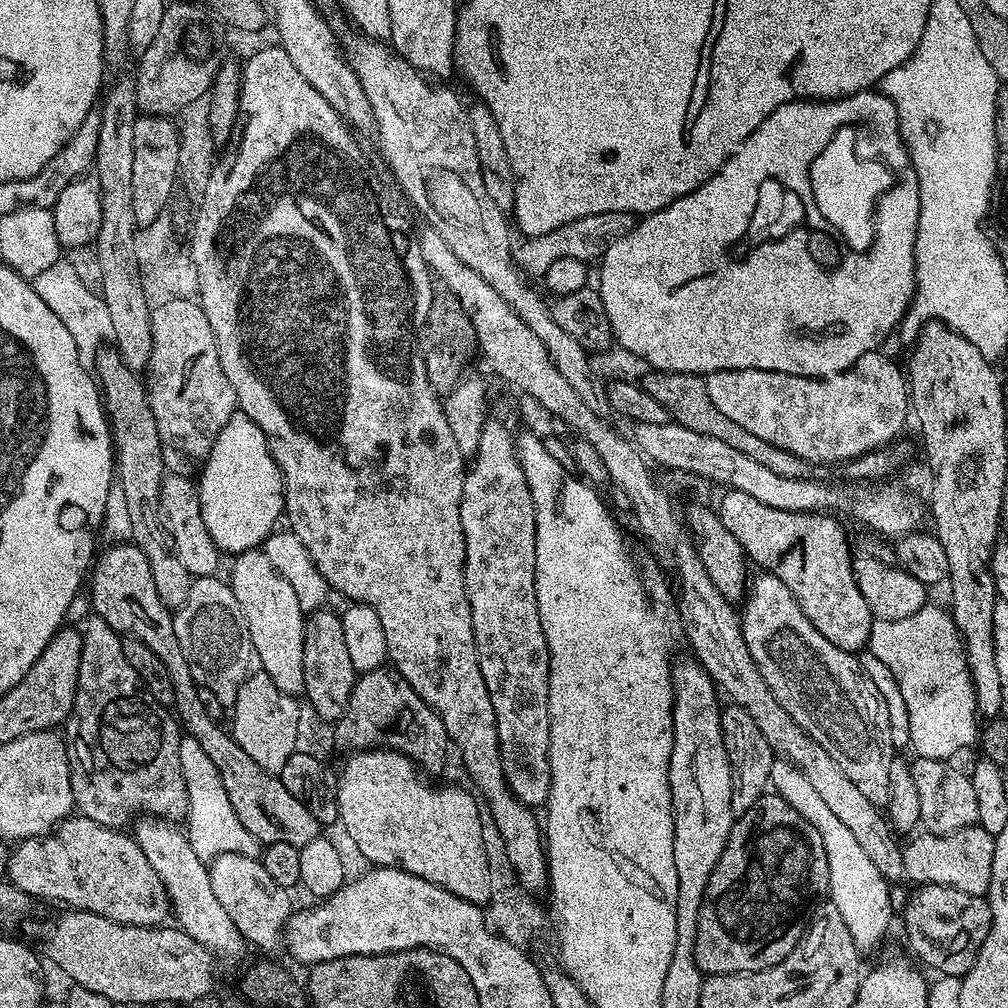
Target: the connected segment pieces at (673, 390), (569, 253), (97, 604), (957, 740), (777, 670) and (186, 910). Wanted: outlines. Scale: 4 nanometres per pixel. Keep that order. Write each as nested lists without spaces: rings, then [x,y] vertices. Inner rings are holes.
[[[649,370],[642,379],[642,387],[646,394],[650,394],[650,398],[654,398],[654,402],[662,402],[662,406],[666,406],[669,417],[675,423],[686,426],[686,430],[695,430],[698,434],[710,434],[710,438],[719,438],[725,446],[746,454],[746,458],[758,462],[758,466],[768,467],[774,474],[782,474],[782,478],[819,482],[829,479],[827,477],[830,472],[829,465],[812,464],[778,446],[770,446],[770,442],[765,442],[762,438],[750,434],[750,430],[745,430],[743,426],[738,426],[738,422],[732,421],[727,414],[722,414],[722,410],[718,410],[718,406],[714,406],[713,400],[710,399],[710,390],[706,390],[706,379],[703,375],[694,372]]]
[[[607,211],[603,214],[586,215],[564,226],[556,227],[546,234],[525,237],[522,244],[513,249],[513,260],[517,267],[530,278],[542,278],[550,265],[561,258],[576,258],[585,262],[594,262],[604,255],[613,242],[622,238],[636,225],[637,217],[626,211]]]
[[[134,542],[113,544],[105,549],[104,553],[99,553],[90,572],[91,611],[101,616],[121,637],[133,636],[138,638],[138,642],[146,642],[146,646],[150,646],[150,650],[162,658],[162,666],[166,666],[170,674],[176,695],[175,715],[183,731],[194,737],[198,746],[202,746],[206,758],[214,762],[214,770],[218,770],[218,778],[222,778],[222,786],[226,786],[226,798],[230,798],[230,806],[234,806],[234,814],[238,814],[238,822],[242,822],[248,833],[264,846],[274,842],[290,842],[290,846],[300,849],[306,842],[321,835],[321,824],[314,814],[310,814],[310,810],[306,810],[306,806],[302,806],[302,802],[298,802],[298,798],[294,798],[294,794],[290,794],[290,790],[286,790],[286,786],[282,786],[279,775],[267,772],[261,764],[254,762],[254,758],[250,758],[250,754],[238,746],[229,729],[206,714],[198,698],[196,679],[190,674],[178,634],[174,634],[173,613],[164,605],[162,598],[158,598],[158,589],[154,587],[146,554],[142,554]]]
[[[924,607],[918,610],[918,614],[910,614],[910,618],[873,619],[867,651],[873,652],[878,662],[886,665],[890,674],[894,674],[898,682],[898,690],[902,690],[902,698],[906,701],[906,714],[910,714],[911,751],[916,751],[915,755],[922,760],[934,758],[935,760],[951,761],[955,752],[970,747],[975,740],[977,743],[978,713],[975,690],[964,653],[964,642],[959,630],[956,629],[951,611],[947,607],[932,607]]]
[[[761,571],[753,575],[750,587],[746,593],[746,599],[742,604],[740,612],[740,629],[746,638],[746,647],[750,650],[750,658],[758,666],[762,678],[766,678],[766,686],[782,702],[782,710],[842,766],[842,774],[870,798],[870,802],[877,806],[887,805],[890,798],[890,762],[894,755],[892,739],[890,738],[890,718],[886,710],[886,702],[882,694],[878,694],[878,686],[870,682],[864,669],[860,667],[859,659],[853,653],[834,646],[802,614],[802,606],[790,594],[786,582],[774,574]]]
[[[141,815],[135,821],[136,832],[134,838],[146,854],[150,866],[164,883],[164,888],[168,892],[171,911],[177,916],[178,927],[194,942],[198,942],[204,948],[211,950],[217,957],[236,956],[243,948],[246,948],[246,941],[243,934],[234,926],[230,914],[222,907],[222,902],[218,902],[214,894],[214,886],[210,886],[210,874],[208,864],[194,854],[190,846],[187,835],[180,832],[175,823],[171,820],[163,820],[160,816]],[[137,823],[137,824],[136,824]],[[220,955],[220,956],[219,956]]]

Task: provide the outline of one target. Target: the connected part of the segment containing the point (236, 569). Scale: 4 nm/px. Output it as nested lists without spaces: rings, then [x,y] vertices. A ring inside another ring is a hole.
[[[263,550],[239,553],[232,564],[230,583],[234,590],[234,598],[238,598],[238,606],[242,606],[242,614],[246,614],[246,626],[250,630],[250,642],[254,649],[255,659],[259,667],[272,679],[274,686],[288,696],[299,697],[304,691],[304,621],[306,614],[302,606],[298,606],[298,597],[294,594],[294,586],[278,574],[276,567],[266,558]]]

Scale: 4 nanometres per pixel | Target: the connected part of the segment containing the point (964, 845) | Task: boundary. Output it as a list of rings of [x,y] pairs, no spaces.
[[[973,826],[971,828],[963,828],[962,830],[958,830],[954,834],[946,834],[945,836],[936,836],[933,832],[929,832],[927,830],[921,831],[921,836],[913,835],[911,839],[912,841],[909,844],[905,843],[903,845],[904,849],[904,875],[910,881],[913,880],[913,885],[919,886],[921,884],[937,884],[938,886],[950,886],[954,890],[962,890],[966,894],[974,894],[975,896],[983,896],[987,897],[988,887],[990,886],[990,878],[992,877],[992,871],[994,870],[994,850],[996,849],[996,837],[987,832],[982,827]]]

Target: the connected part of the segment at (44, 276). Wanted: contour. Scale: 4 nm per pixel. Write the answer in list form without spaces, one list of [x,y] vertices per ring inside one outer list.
[[[61,258],[57,264],[50,266],[50,270],[42,270],[34,281],[34,287],[38,298],[58,314],[62,326],[70,330],[74,337],[74,346],[78,346],[80,359],[92,362],[96,359],[96,353],[105,347],[106,341],[112,335],[110,326],[110,310],[106,310],[106,302],[103,295],[95,287],[92,288],[80,277],[80,272],[72,264],[67,264],[67,259]]]

